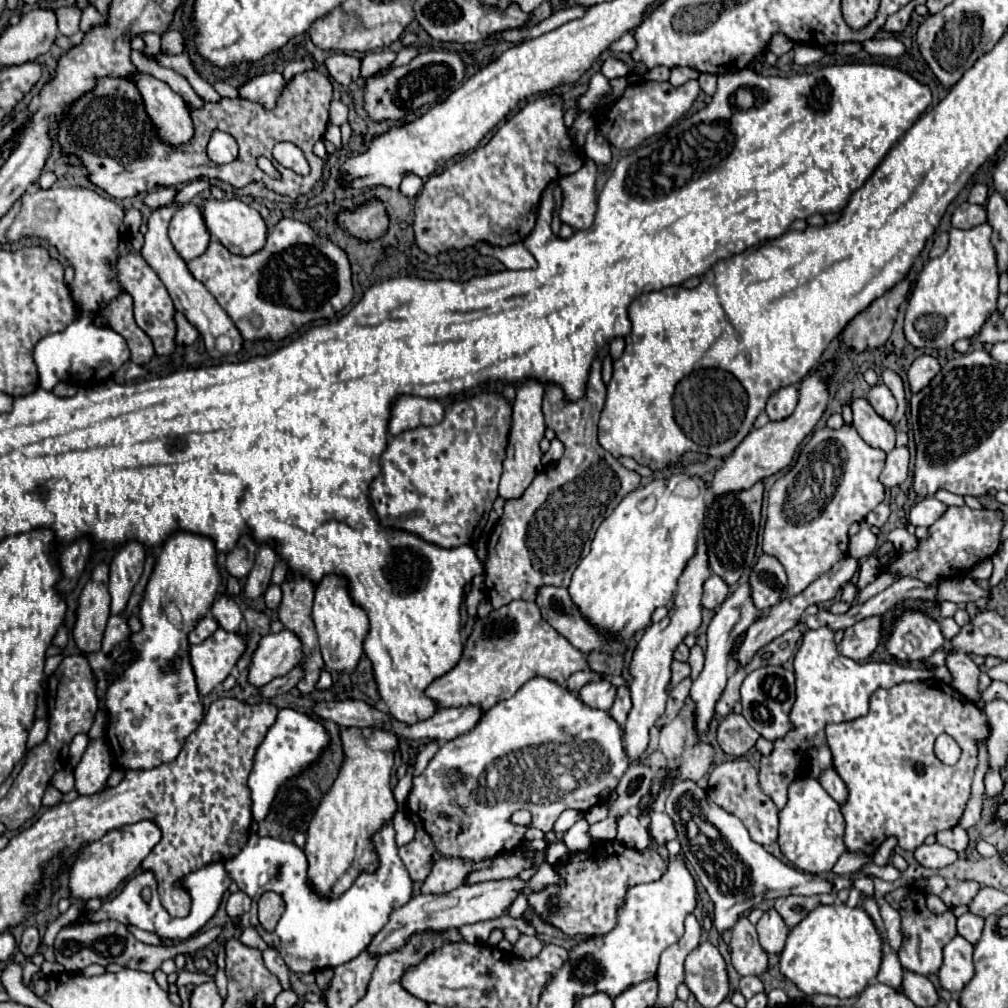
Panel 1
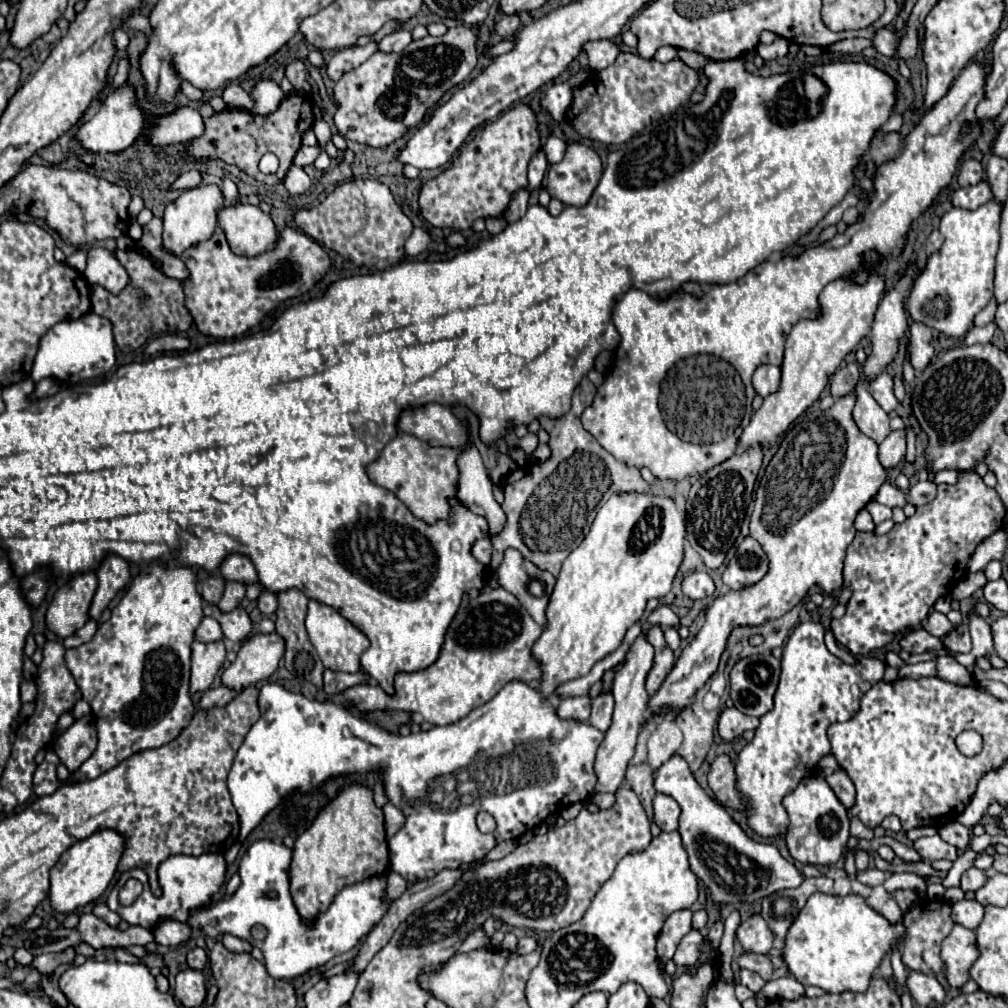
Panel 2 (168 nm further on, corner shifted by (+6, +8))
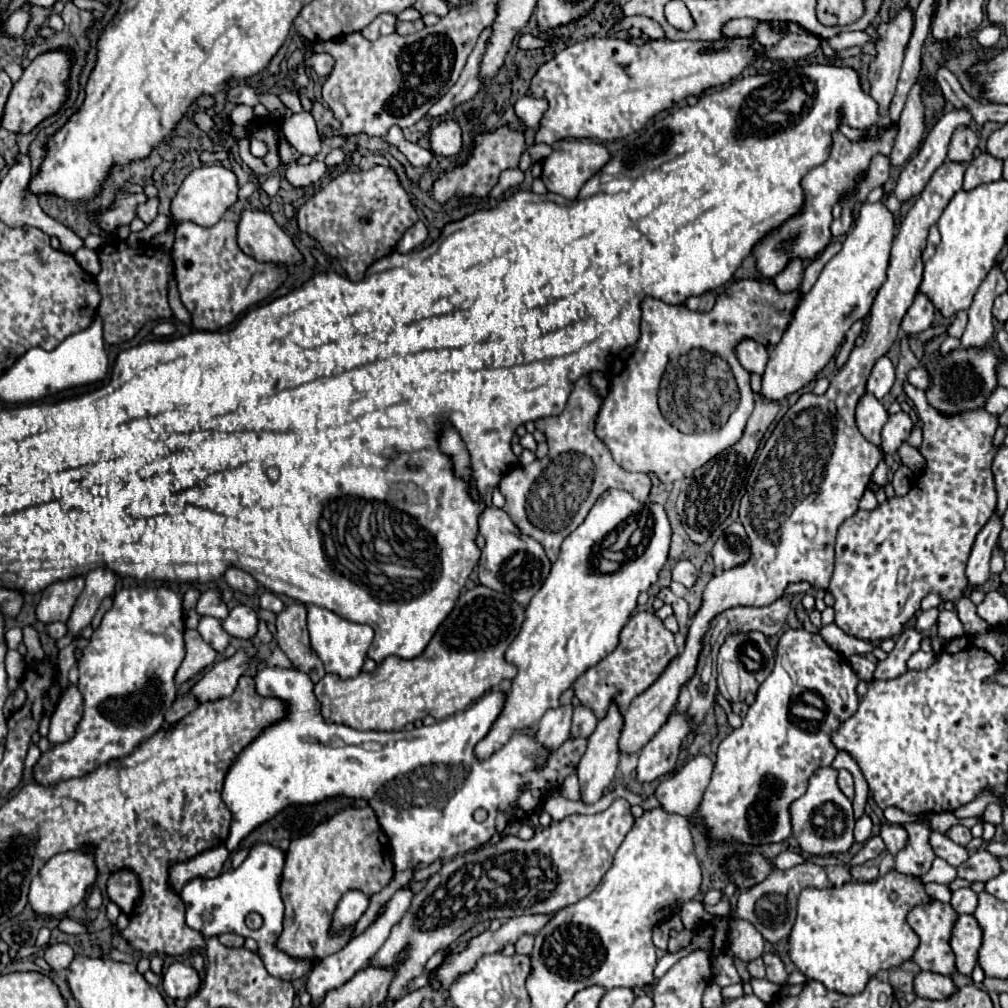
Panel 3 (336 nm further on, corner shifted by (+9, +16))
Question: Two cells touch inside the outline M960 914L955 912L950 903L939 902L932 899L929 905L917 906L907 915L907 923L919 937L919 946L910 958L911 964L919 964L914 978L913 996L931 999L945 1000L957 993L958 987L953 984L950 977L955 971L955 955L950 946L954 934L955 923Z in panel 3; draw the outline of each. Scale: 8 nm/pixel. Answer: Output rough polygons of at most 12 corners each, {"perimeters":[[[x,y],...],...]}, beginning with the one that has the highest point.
{"perimeters":[[[932,899],[907,915],[919,937],[917,970],[952,975],[960,914]],[[917,970],[913,996],[945,1000],[958,987],[950,975]]]}

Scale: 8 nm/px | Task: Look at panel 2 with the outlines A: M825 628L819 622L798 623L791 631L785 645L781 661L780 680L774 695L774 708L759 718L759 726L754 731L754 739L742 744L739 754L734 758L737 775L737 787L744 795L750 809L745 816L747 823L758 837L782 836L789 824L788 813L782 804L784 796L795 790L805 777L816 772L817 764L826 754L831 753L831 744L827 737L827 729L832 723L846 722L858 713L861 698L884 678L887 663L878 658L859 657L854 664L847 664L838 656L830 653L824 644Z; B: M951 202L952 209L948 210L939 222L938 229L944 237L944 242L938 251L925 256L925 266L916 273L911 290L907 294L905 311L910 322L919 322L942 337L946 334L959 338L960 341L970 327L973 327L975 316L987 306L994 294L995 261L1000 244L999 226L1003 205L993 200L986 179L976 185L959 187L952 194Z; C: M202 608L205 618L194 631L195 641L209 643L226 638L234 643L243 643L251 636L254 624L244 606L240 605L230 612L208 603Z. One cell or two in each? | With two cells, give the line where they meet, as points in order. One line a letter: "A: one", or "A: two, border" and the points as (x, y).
A: one
B: two, border (992, 199), (990, 198), (976, 209), (952, 207)
C: two, border (205, 616), (210, 615), (217, 622), (224, 637)

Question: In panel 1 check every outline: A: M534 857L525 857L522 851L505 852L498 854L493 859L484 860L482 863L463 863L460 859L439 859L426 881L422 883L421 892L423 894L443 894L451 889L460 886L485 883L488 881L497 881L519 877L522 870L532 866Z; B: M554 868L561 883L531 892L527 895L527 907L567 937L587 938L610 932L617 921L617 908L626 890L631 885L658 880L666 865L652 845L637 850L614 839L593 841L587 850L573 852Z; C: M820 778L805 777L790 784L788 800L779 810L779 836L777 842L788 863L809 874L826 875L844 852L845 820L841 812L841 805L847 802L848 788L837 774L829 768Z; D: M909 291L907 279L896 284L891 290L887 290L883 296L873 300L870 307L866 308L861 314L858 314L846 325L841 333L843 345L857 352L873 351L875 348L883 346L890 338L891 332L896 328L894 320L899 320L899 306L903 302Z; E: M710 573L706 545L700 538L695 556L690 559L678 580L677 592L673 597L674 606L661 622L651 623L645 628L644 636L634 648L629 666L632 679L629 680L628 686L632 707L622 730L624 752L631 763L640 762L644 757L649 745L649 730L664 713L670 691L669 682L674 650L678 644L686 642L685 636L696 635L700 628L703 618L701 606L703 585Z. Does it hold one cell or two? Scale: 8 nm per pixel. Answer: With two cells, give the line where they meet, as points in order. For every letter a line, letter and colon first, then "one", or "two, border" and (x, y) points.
A: two, border (491, 859), (485, 867), (474, 869), (465, 878), (464, 884)
B: one
C: two, border (819, 779), (821, 786), (840, 805)
D: one
E: one

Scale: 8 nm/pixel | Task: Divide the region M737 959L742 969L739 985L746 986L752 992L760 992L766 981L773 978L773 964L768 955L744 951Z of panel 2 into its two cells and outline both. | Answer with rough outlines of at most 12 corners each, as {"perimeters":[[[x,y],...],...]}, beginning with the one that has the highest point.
{"perimeters":[[[744,951],[737,959],[741,969],[773,978],[768,955]],[[740,970],[739,985],[754,993],[766,984],[756,972]]]}

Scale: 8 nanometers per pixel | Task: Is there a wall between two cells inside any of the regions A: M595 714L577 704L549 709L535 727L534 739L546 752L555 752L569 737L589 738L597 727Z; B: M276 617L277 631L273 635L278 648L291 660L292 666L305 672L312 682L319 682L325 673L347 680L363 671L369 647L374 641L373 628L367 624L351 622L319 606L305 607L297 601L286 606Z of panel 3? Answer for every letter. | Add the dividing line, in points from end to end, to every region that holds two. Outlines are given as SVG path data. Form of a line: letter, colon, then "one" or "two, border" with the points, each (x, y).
A: two, border (572, 706), (571, 721), (570, 736)
B: two, border (306, 607), (310, 647), (326, 672)

